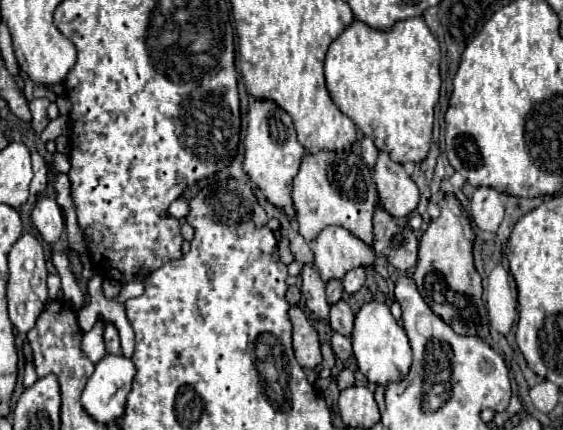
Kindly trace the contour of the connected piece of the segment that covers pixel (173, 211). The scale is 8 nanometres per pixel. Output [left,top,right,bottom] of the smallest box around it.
[167,199,189,219]

